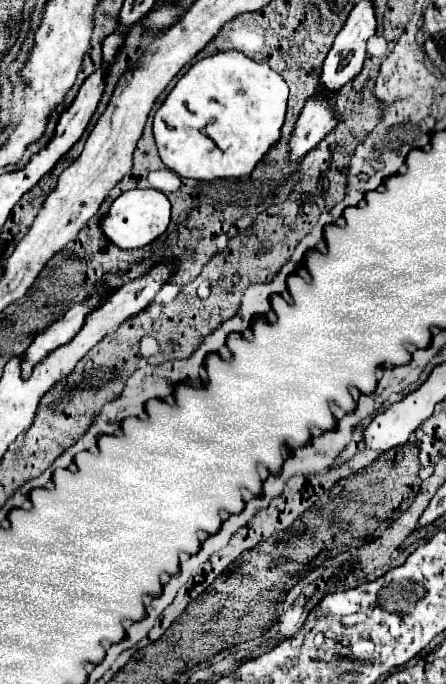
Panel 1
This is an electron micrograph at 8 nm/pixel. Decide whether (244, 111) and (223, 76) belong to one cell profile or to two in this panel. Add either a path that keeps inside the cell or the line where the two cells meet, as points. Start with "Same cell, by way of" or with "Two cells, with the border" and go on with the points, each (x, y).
Same cell, by way of (240, 110)

